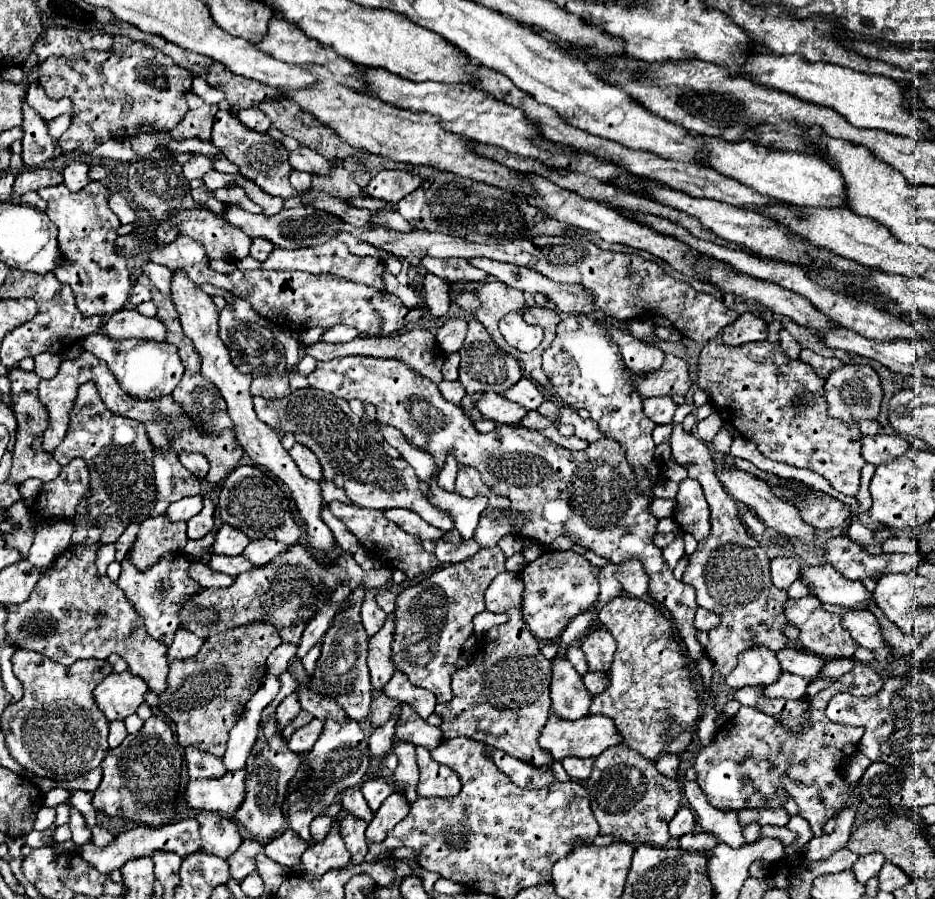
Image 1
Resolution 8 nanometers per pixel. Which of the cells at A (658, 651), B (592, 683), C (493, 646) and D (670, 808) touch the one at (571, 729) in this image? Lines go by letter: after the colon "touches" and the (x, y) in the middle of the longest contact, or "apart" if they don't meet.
A: touches (613, 722)
B: apart
C: touches (539, 737)
D: touches (607, 748)

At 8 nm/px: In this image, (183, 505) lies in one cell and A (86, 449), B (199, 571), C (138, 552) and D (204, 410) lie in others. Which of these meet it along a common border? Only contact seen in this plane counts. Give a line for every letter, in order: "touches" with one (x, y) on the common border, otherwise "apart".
A: touches (179, 500)
B: apart
C: touches (174, 520)
D: apart

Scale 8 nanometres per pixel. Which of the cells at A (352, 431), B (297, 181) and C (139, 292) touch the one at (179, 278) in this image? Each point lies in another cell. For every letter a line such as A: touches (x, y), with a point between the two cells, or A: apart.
A: touches (261, 419)
B: apart
C: apart

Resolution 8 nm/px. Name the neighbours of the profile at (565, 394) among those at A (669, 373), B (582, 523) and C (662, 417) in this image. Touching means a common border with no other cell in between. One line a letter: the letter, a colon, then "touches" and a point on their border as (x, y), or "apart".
A: touches (634, 383)
B: touches (632, 466)
C: touches (645, 413)

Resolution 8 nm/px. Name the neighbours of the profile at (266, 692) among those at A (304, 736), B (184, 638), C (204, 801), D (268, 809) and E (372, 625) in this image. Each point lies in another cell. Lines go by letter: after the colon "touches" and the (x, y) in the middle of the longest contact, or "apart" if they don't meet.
A: apart
B: apart
C: touches (235, 770)
D: touches (260, 721)
E: apart

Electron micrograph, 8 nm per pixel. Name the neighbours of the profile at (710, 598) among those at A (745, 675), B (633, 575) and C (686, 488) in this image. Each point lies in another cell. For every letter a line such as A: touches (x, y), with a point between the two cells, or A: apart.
A: touches (749, 648)
B: apart
C: touches (707, 504)

